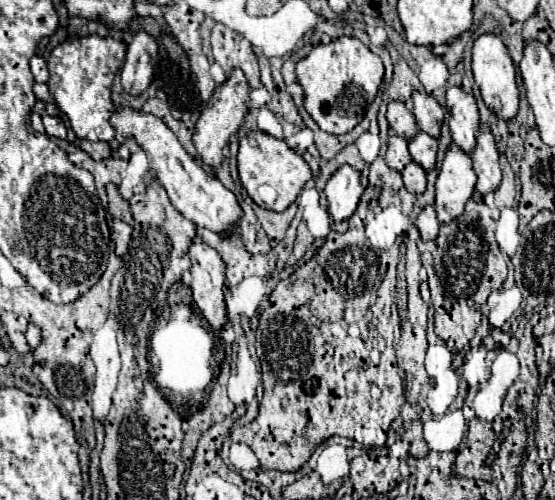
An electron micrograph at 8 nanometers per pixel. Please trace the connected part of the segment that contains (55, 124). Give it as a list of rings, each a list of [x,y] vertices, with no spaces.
[[[45,115],[43,117],[43,125],[45,125],[45,133],[49,137],[57,137],[57,139],[67,139],[67,127],[59,117],[51,117]]]

